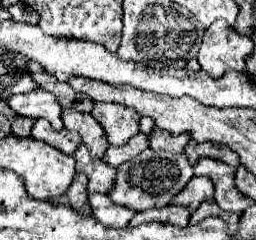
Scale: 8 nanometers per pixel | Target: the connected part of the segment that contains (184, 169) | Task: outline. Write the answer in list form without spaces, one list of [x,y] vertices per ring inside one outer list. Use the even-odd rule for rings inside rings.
[[[146,149],[140,153],[140,161],[128,161],[126,165],[118,167],[118,175],[114,181],[114,189],[108,193],[110,199],[118,205],[124,205],[134,211],[146,211],[154,207],[166,207],[180,189],[192,179],[194,169],[188,163],[186,155],[172,155],[168,151],[154,151]]]

